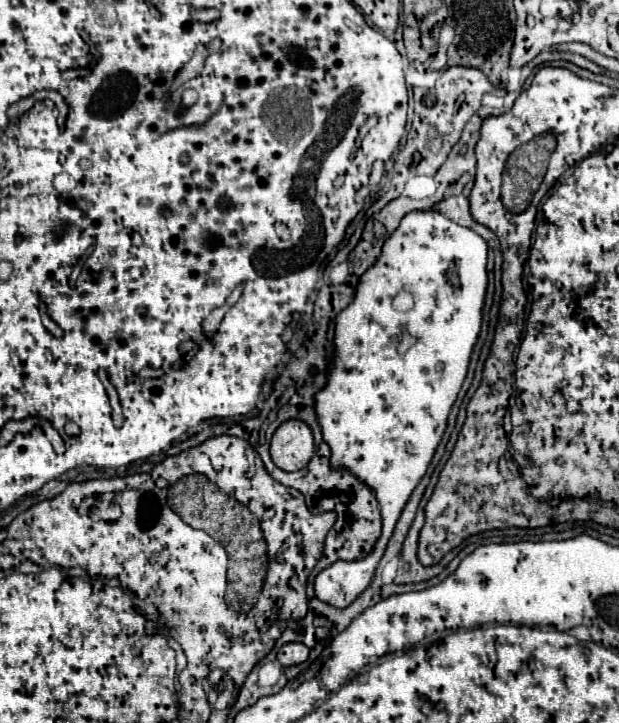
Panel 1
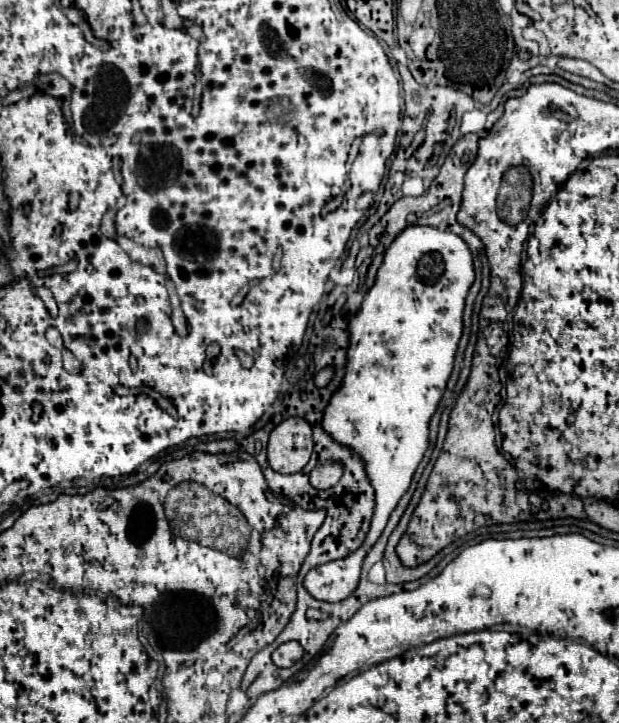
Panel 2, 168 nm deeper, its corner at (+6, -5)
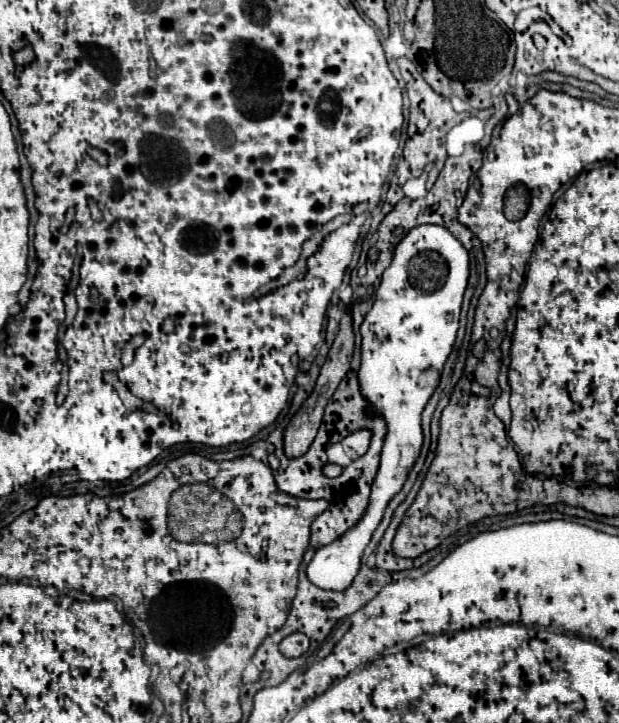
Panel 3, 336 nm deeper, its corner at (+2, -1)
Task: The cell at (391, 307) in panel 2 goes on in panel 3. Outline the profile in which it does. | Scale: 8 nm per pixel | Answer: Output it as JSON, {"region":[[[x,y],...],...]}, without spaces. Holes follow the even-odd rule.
{"region":[[[425,224],[413,228],[395,248],[391,266],[383,272],[373,308],[361,324],[361,368],[359,388],[369,400],[367,412],[387,422],[387,434],[381,450],[381,466],[373,482],[371,502],[357,528],[345,532],[337,544],[315,552],[307,566],[307,578],[323,590],[343,592],[349,588],[361,568],[361,556],[379,526],[389,500],[403,488],[423,446],[421,412],[433,396],[443,366],[451,354],[457,330],[463,292],[469,278],[469,254],[463,244],[441,226]],[[421,264],[417,286],[411,280],[409,266]]]}

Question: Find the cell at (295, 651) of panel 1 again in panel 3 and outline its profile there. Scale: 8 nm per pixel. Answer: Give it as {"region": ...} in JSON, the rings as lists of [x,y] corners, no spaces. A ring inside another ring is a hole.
{"region":[[[295,632],[295,634],[289,634],[287,638],[281,640],[279,644],[279,652],[285,656],[285,658],[297,658],[297,656],[303,656],[307,652],[307,636],[301,634],[301,632]]]}

